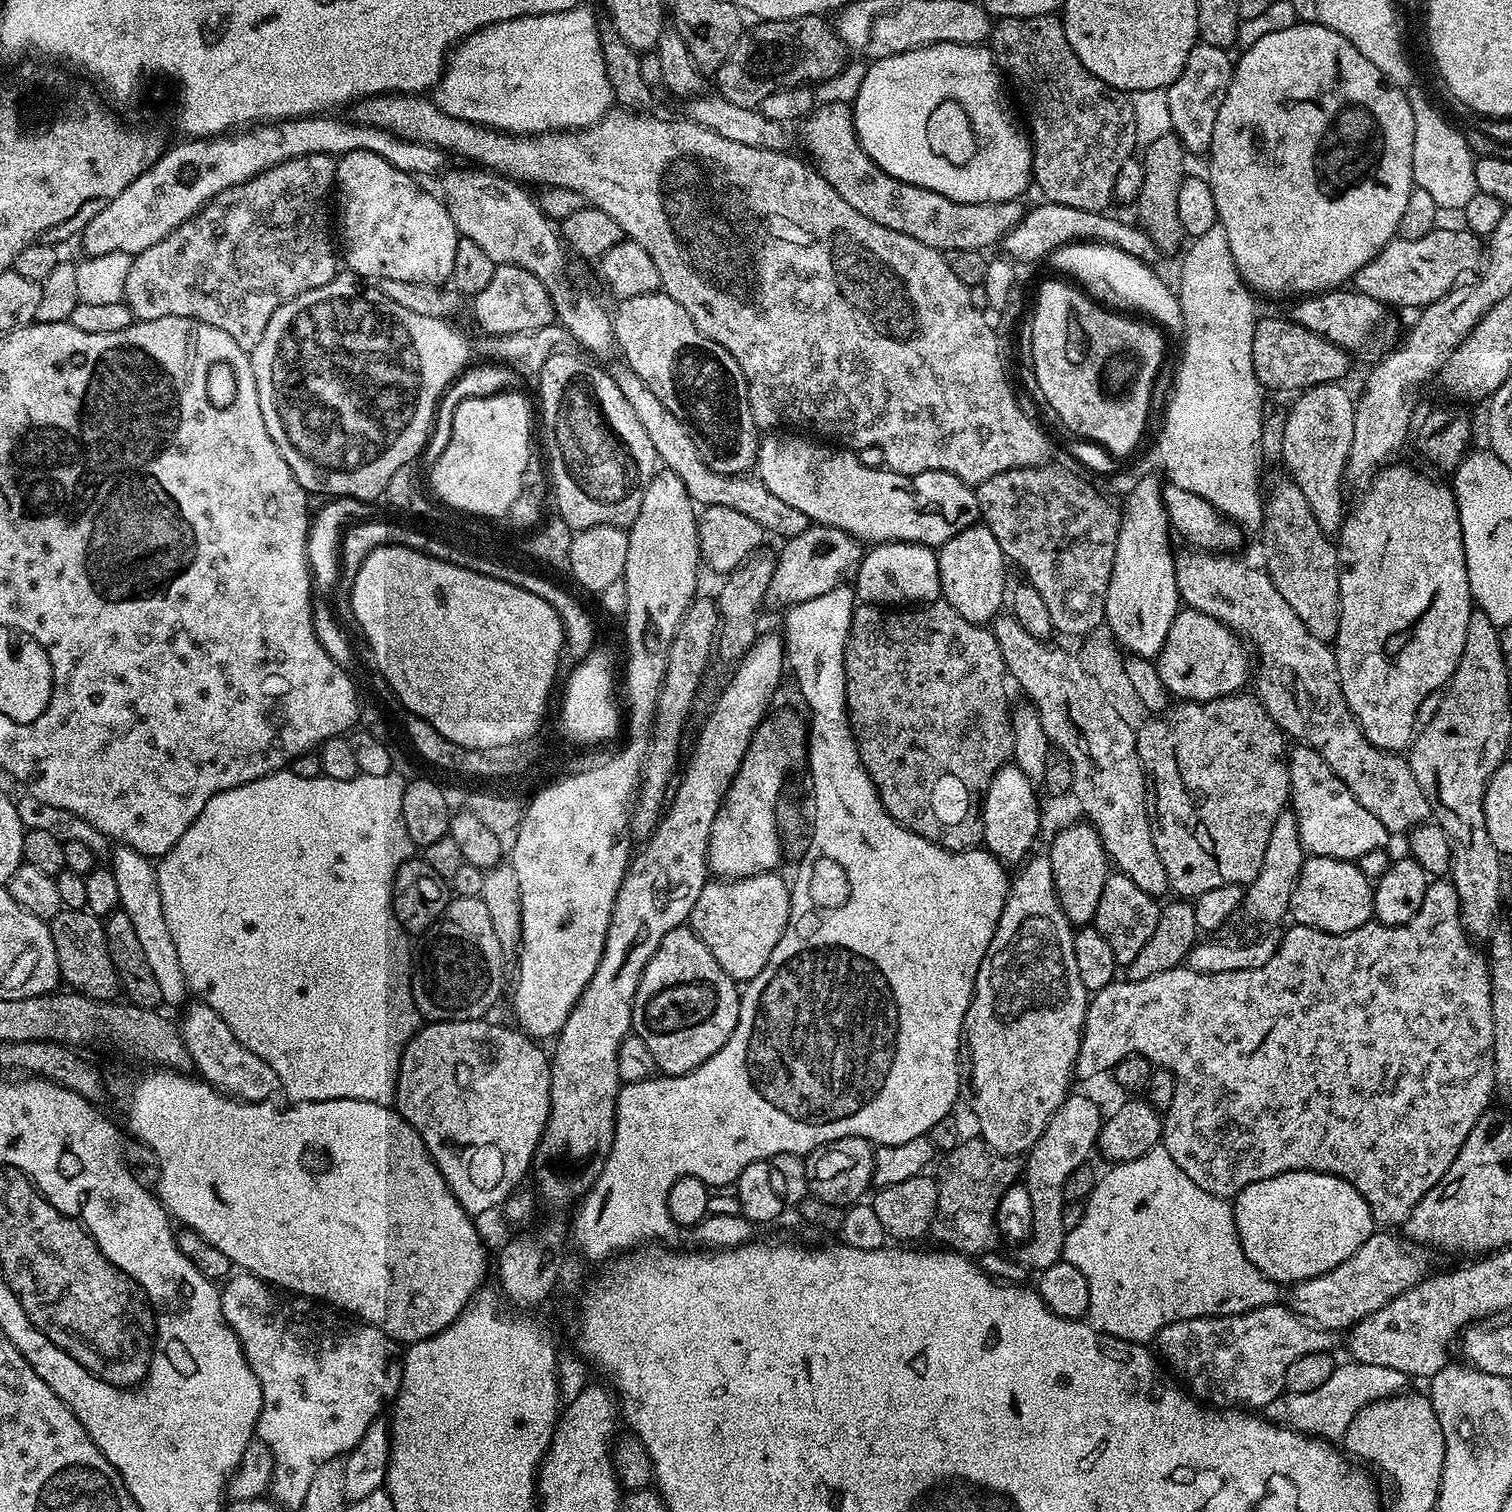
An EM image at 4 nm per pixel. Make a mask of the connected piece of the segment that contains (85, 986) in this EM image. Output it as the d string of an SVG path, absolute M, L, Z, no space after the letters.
M61 910L50 922L54 950L58 954L60 974L65 985L91 1000L112 1002L121 995L120 976L116 973L114 962L106 942L104 920L90 911Z

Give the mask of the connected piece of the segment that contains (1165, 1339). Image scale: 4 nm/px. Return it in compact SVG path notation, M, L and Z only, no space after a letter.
M1267 1304L1264 1308L1255 1308L1253 1312L1243 1312L1240 1316L1199 1316L1170 1322L1165 1328L1160 1329L1154 1344L1155 1347L1160 1347L1159 1355L1162 1360L1164 1355L1163 1363L1187 1385L1197 1401L1207 1402L1221 1410L1237 1406L1264 1410L1285 1391L1286 1370L1290 1370L1293 1362L1298 1362L1298 1358L1302 1358L1302 1354L1307 1352L1331 1353L1336 1344L1335 1338L1332 1337L1335 1335L1329 1329L1313 1326L1285 1305L1284 1309L1282 1304Z

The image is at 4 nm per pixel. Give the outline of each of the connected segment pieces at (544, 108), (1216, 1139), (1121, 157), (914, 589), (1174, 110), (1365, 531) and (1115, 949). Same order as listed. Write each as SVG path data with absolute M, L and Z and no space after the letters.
M586 8L519 16L480 28L473 36L465 36L452 49L444 65L444 75L434 89L434 102L454 118L485 124L499 132L548 134L553 130L591 128L608 115L614 97L602 58L600 28L595 16Z
M1436 878L1429 883L1426 898L1422 902L1418 914L1414 918L1410 918L1410 922L1405 924L1369 922L1353 932L1343 932L1341 936L1336 936L1333 932L1323 932L1317 928L1307 928L1297 923L1293 923L1291 927L1292 929L1285 934L1280 949L1277 947L1274 955L1261 968L1230 970L1229 972L1195 972L1193 968L1179 966L1169 969L1168 972L1155 974L1154 977L1146 978L1144 981L1128 980L1123 982L1124 984L1114 982L1095 993L1088 1001L1084 1027L1080 1030L1075 1075L1079 1079L1081 1076L1084 1080L1090 1079L1091 1076L1100 1076L1103 1072L1105 1075L1111 1073L1116 1064L1122 1062L1122 1058L1135 1055L1146 1057L1154 1066L1167 1068L1172 1073L1172 1077L1176 1079L1176 1093L1174 1094L1174 1102L1170 1102L1166 1113L1166 1127L1162 1132L1162 1146L1170 1154L1170 1158L1174 1158L1174 1162L1178 1162L1182 1174L1186 1174L1186 1178L1190 1178L1190 1182L1202 1186L1202 1190L1206 1190L1206 1194L1234 1198L1246 1186L1271 1176L1281 1176L1284 1172L1324 1172L1328 1176L1342 1177L1343 1180L1354 1186L1354 1190L1358 1190L1358 1194L1362 1194L1362 1198L1367 1202L1368 1208L1372 1212L1373 1225L1384 1230L1399 1229L1410 1218L1414 1206L1418 1206L1418 1202L1422 1202L1422 1198L1442 1179L1446 1170L1450 1170L1450 1166L1454 1162L1454 1158L1458 1158L1466 1138L1470 1138L1470 1130L1474 1130L1480 1115L1489 1111L1491 1104L1488 1103L1491 1102L1492 1096L1494 1097L1496 1087L1494 1054L1492 1053L1494 1050L1494 1018L1492 1017L1492 974L1488 970L1488 960L1481 949L1479 952L1478 949L1472 948L1471 942L1473 943L1473 941L1465 929L1464 920L1460 917L1460 899L1456 893L1456 887L1444 878Z
M1059 15L1002 16L993 23L990 51L1001 73L1016 87L1024 112L1028 115L1027 131L1032 146L1032 178L1034 188L1050 204L1074 206L1078 210L1104 212L1114 204L1116 176L1137 151L1134 130L1134 106L1129 93L1110 86L1102 78L1090 74L1086 66L1070 50L1066 42L1064 22Z
M877 543L863 553L855 569L854 591L863 603L877 606L904 606L907 600L931 602L941 599L936 558L937 553L927 544Z
M1198 42L1190 50L1190 58L1186 58L1186 66L1182 70L1182 74L1178 74L1178 78L1173 84L1168 85L1166 91L1170 98L1170 122L1172 123L1172 131L1182 142L1185 153L1200 152L1207 153L1208 147L1212 145L1214 138L1214 118L1218 118L1218 110L1222 106L1222 102L1228 93L1228 87L1232 81L1232 70L1234 67L1233 57L1228 57L1229 53L1225 49L1218 46L1210 46L1203 42Z
M1389 463L1371 477L1364 497L1357 502L1353 512L1351 509L1343 517L1343 523L1338 531L1338 538L1340 538L1340 540L1338 539L1338 555L1342 571L1340 574L1340 628L1334 641L1334 651L1338 662L1338 674L1342 682L1342 694L1368 741L1376 748L1400 754L1411 745L1414 739L1414 733L1418 728L1416 711L1423 706L1424 699L1431 692L1438 691L1437 693L1439 693L1452 679L1454 670L1462 658L1462 646L1466 646L1466 626L1470 622L1470 614L1474 611L1474 601L1464 553L1460 507L1456 504L1455 491L1449 485L1447 488L1446 485L1439 484L1438 481L1431 480L1428 476L1423 476L1418 469L1411 468L1408 464L1396 463Z
M1109 875L1106 886L1102 886L1102 898L1098 898L1094 927L1098 934L1102 934L1102 938L1106 938L1117 965L1127 966L1134 962L1134 958L1141 953L1142 946L1146 945L1154 928L1158 926L1161 909L1157 897L1146 894L1146 890L1141 890L1139 886L1134 886L1129 876Z

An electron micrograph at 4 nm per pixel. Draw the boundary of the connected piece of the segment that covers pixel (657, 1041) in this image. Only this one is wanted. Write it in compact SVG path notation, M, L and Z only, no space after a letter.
M691 927L670 930L650 958L632 1003L632 1032L654 1054L661 1073L682 1076L706 1062L734 1034L740 1013L737 981L718 966L714 954Z

